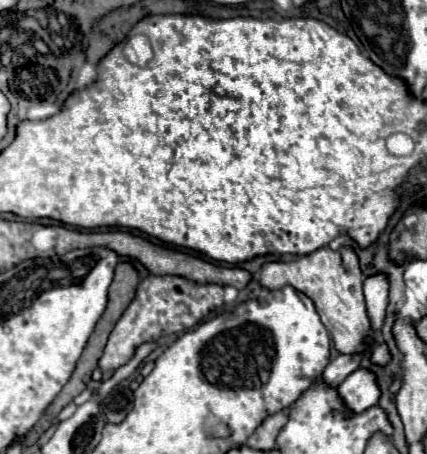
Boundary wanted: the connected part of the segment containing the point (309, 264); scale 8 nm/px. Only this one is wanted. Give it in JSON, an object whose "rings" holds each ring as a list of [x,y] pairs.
{"rings":[[[321,247],[309,255],[293,261],[269,261],[261,267],[261,285],[267,289],[277,289],[291,285],[297,291],[313,299],[321,323],[329,329],[331,339],[339,353],[363,351],[363,339],[371,333],[369,317],[365,313],[363,301],[363,271],[359,267],[359,257],[353,247],[341,247],[333,251],[331,247]]]}

